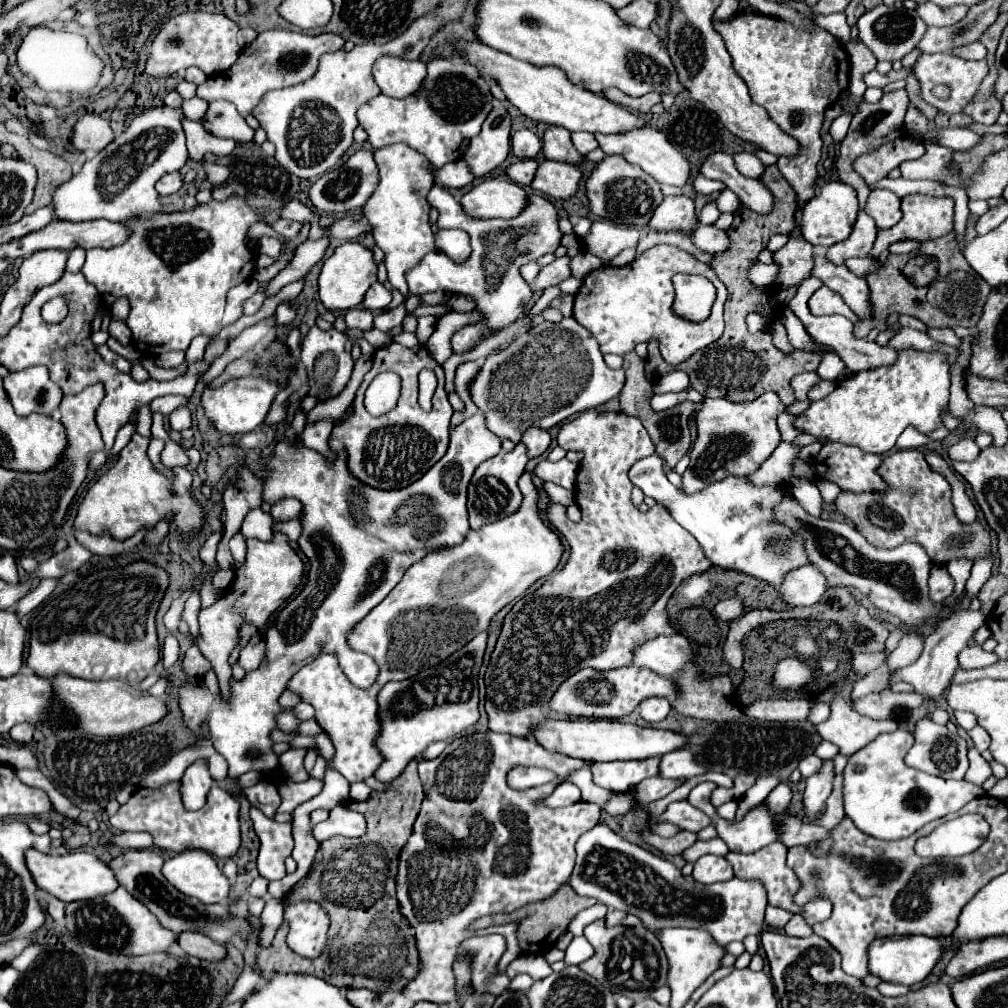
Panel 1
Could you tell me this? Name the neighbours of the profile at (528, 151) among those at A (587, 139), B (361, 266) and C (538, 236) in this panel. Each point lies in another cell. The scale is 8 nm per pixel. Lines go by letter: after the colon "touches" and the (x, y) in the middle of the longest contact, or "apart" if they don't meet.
A: apart
B: apart
C: apart

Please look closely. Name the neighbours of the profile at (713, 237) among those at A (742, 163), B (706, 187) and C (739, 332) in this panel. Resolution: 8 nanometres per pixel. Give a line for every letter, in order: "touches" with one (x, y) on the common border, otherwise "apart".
A: apart
B: apart
C: touches (729, 244)

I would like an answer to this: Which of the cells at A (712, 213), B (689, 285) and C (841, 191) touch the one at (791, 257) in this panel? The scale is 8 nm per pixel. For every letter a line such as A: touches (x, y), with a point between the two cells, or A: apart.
A: apart
B: apart
C: touches (809, 242)

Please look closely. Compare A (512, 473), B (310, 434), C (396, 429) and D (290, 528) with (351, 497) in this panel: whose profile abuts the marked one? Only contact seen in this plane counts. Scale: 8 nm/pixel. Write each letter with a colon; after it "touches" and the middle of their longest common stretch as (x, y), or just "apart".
A: touches (468, 486)
B: touches (319, 452)
C: touches (382, 488)
D: touches (300, 533)

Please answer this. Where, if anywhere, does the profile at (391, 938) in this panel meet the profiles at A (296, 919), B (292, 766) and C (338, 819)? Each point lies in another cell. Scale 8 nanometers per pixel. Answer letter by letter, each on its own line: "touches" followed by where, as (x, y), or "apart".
A: touches (328, 928)
B: apart
C: touches (351, 837)

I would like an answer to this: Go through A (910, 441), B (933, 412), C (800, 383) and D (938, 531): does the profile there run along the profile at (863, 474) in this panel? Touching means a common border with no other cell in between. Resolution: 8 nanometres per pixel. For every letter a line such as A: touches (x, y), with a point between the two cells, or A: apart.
A: apart
B: touches (856, 446)
C: apart
D: touches (873, 491)

